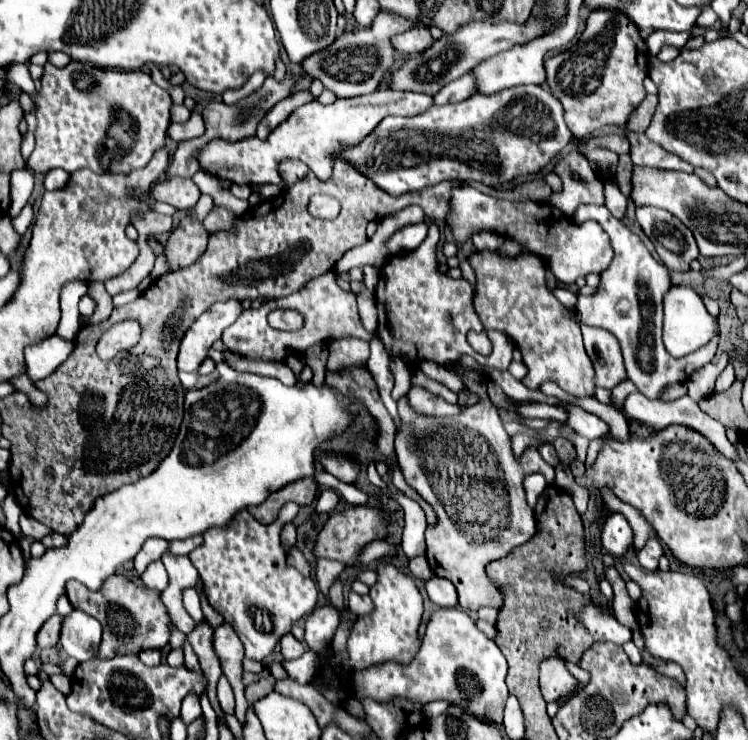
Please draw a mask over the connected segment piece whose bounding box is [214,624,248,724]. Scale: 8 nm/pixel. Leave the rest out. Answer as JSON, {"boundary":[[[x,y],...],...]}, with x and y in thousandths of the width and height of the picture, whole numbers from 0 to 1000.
{"boundary":[[[297,843],[286,851],[286,876],[289,876],[289,884],[297,895],[299,914],[310,924],[310,932],[313,932],[313,941],[316,941],[313,968],[318,970],[318,976],[326,978],[329,962],[332,962],[332,949],[326,943],[326,924],[321,922],[321,914],[326,908],[324,905],[326,873],[321,873],[321,862],[316,862],[316,854],[310,851],[310,846]]]}

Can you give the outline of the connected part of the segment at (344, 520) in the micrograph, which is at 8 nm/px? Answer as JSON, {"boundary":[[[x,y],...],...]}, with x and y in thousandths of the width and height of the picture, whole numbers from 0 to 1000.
{"boundary":[[[468,686],[457,695],[447,695],[436,711],[430,714],[428,724],[425,724],[425,732],[422,732],[422,751],[425,754],[444,754],[444,757],[455,757],[455,759],[463,759],[465,765],[473,765],[476,762],[476,746],[489,738],[492,732],[503,730],[503,727],[513,727],[516,722],[516,697],[497,689],[497,686]]]}

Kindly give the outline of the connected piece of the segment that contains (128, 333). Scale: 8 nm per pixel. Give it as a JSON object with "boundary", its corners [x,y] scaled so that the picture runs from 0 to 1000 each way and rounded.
{"boundary":[[[163,434],[142,446],[128,466],[128,476],[139,489],[150,486],[160,473],[176,470],[187,459],[187,438]]]}

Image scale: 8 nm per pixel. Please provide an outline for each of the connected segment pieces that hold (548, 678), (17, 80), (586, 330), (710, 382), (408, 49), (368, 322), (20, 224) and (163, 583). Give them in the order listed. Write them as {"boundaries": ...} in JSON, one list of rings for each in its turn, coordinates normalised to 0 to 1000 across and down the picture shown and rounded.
{"boundaries":[[[[733,889],[722,897],[721,923],[731,950],[765,941],[773,930],[773,919],[759,908],[754,892]]],[[[16,84],[8,89],[8,111],[11,114],[21,114],[27,116],[32,124],[37,124],[40,130],[45,130],[45,108],[40,103],[37,86],[27,86],[27,84]]],[[[775,435],[775,443],[778,443],[783,476],[794,489],[797,522],[813,524],[813,527],[821,524],[826,516],[832,516],[837,511],[829,465],[813,446],[786,441],[781,435]]],[[[979,474],[968,476],[960,492],[952,492],[952,489],[949,489],[949,492],[944,492],[944,495],[939,495],[936,500],[930,500],[930,503],[925,505],[925,511],[920,511],[920,532],[922,532],[925,538],[930,538],[933,543],[941,541],[941,538],[947,538],[947,535],[955,530],[955,516],[957,516],[957,511],[963,508],[963,503],[968,500],[977,482]]],[[[551,38],[551,41],[524,49],[527,65],[537,73],[561,73],[561,68],[570,68],[578,57],[580,54],[578,54],[572,38]]],[[[489,389],[479,397],[479,419],[481,419],[481,430],[484,430],[484,438],[487,443],[500,451],[503,449],[503,403],[497,395],[492,395]]],[[[37,273],[37,276],[29,281],[29,286],[16,297],[16,305],[21,308],[21,314],[32,316],[32,314],[40,308],[40,303],[43,303],[43,276]]],[[[209,757],[193,770],[190,784],[193,784],[193,789],[209,789],[209,797],[217,800],[225,792],[225,773],[222,773],[219,762],[214,757]]]]}

